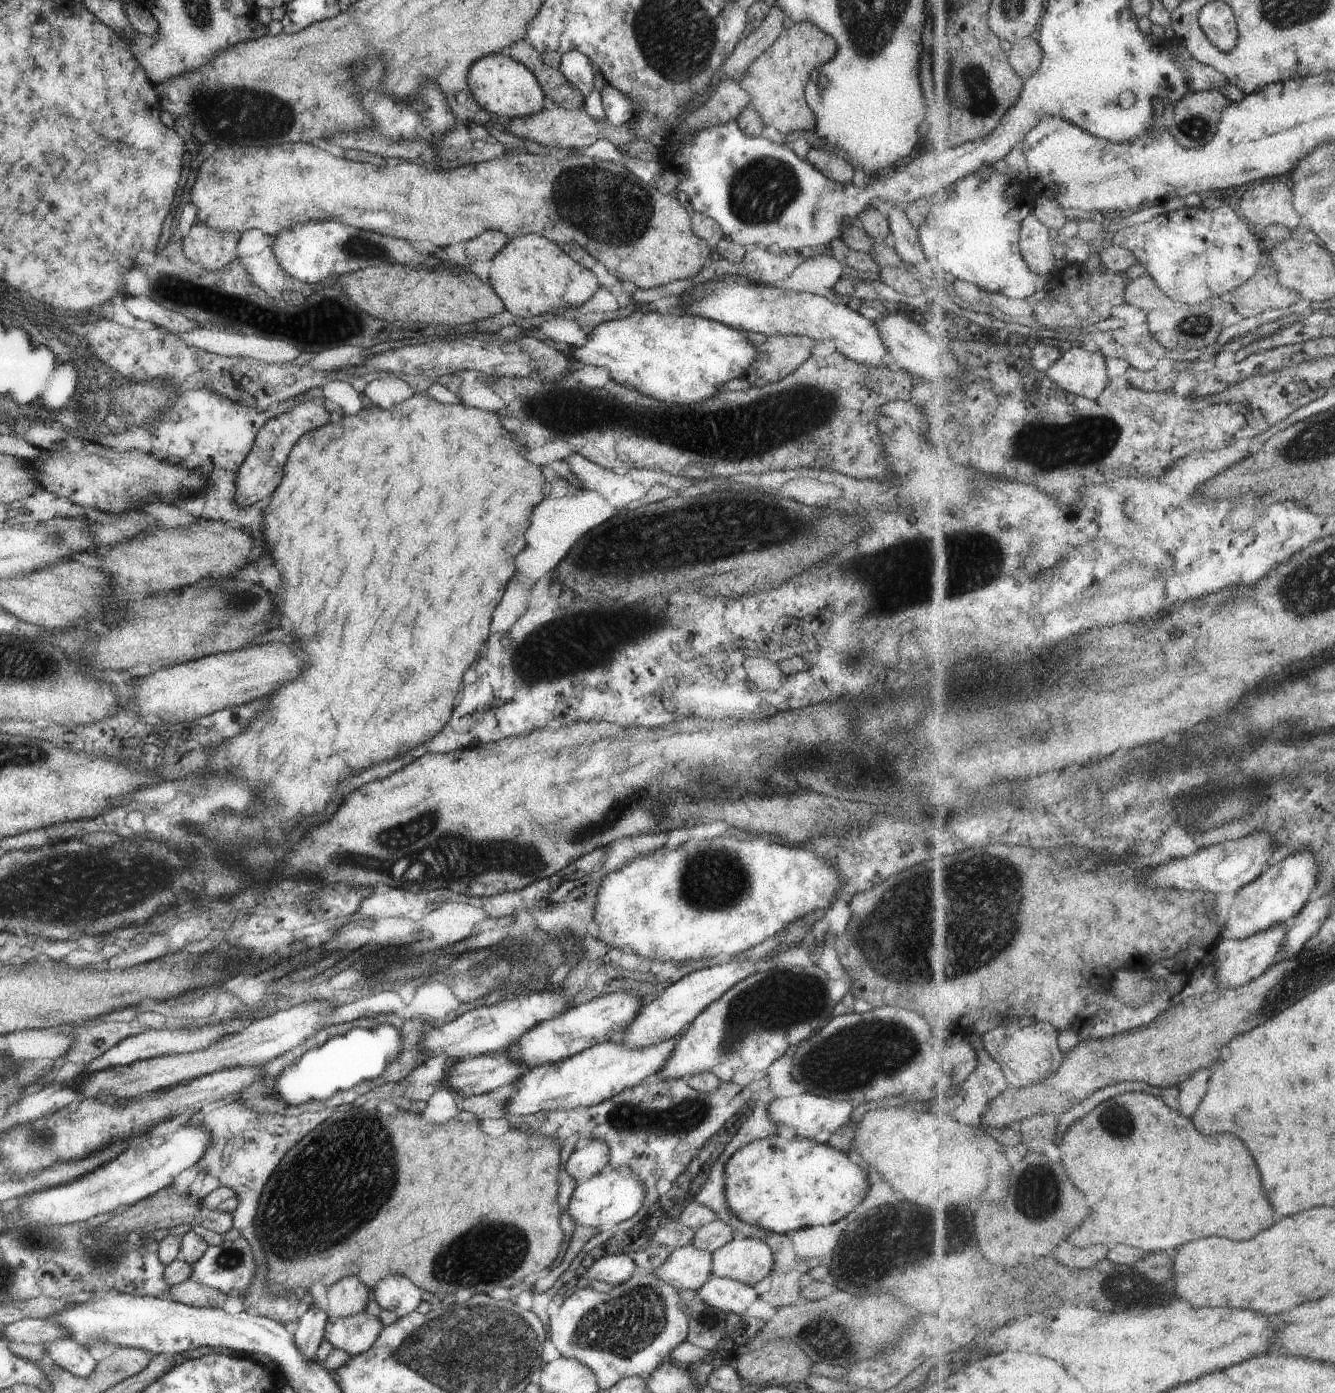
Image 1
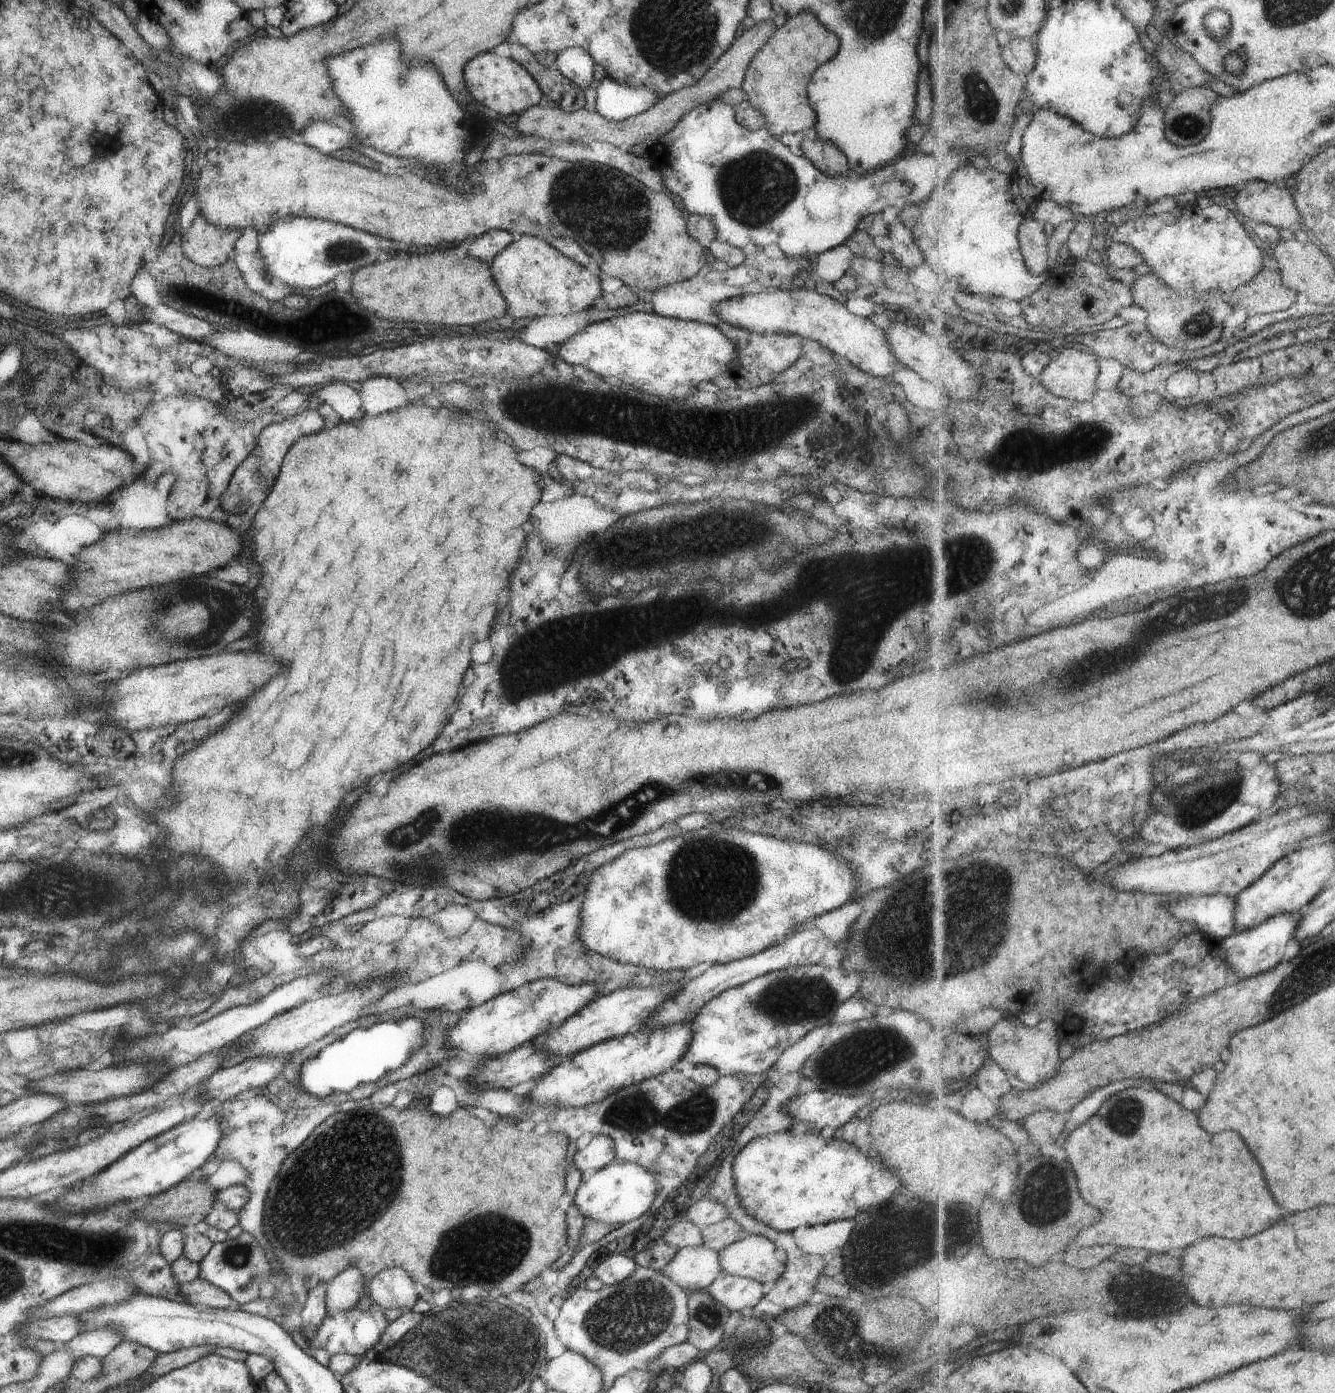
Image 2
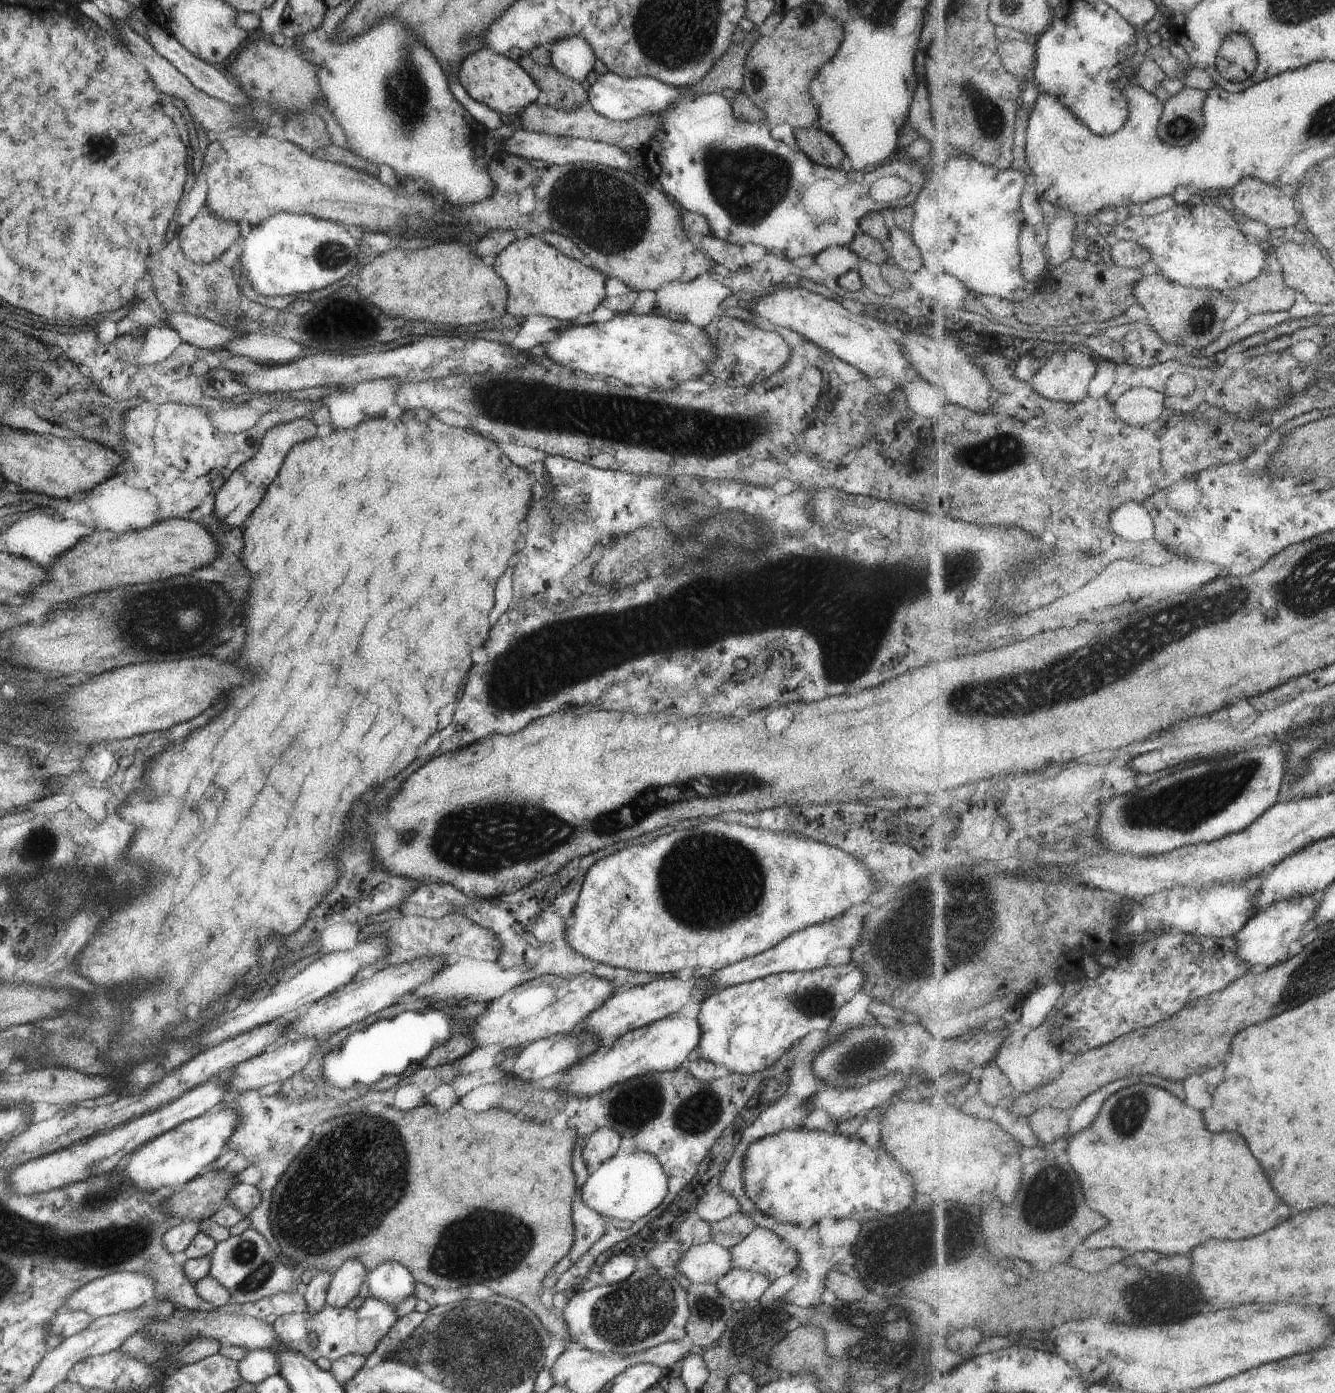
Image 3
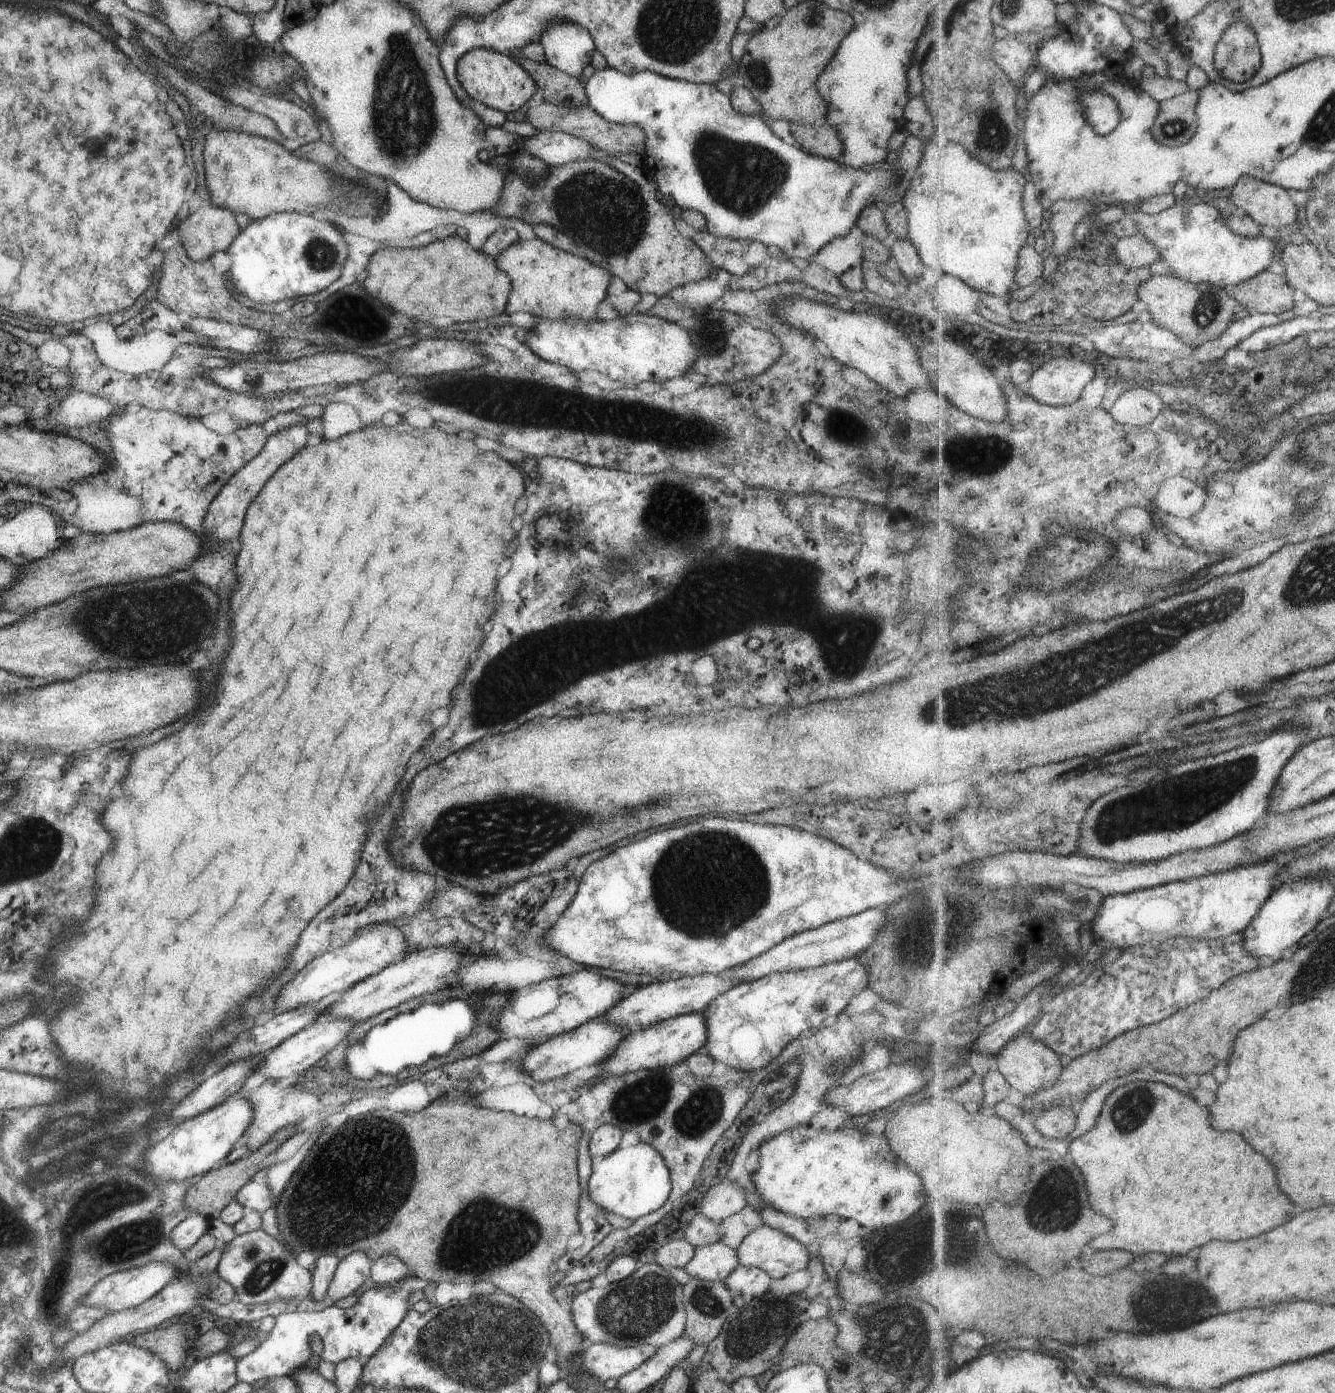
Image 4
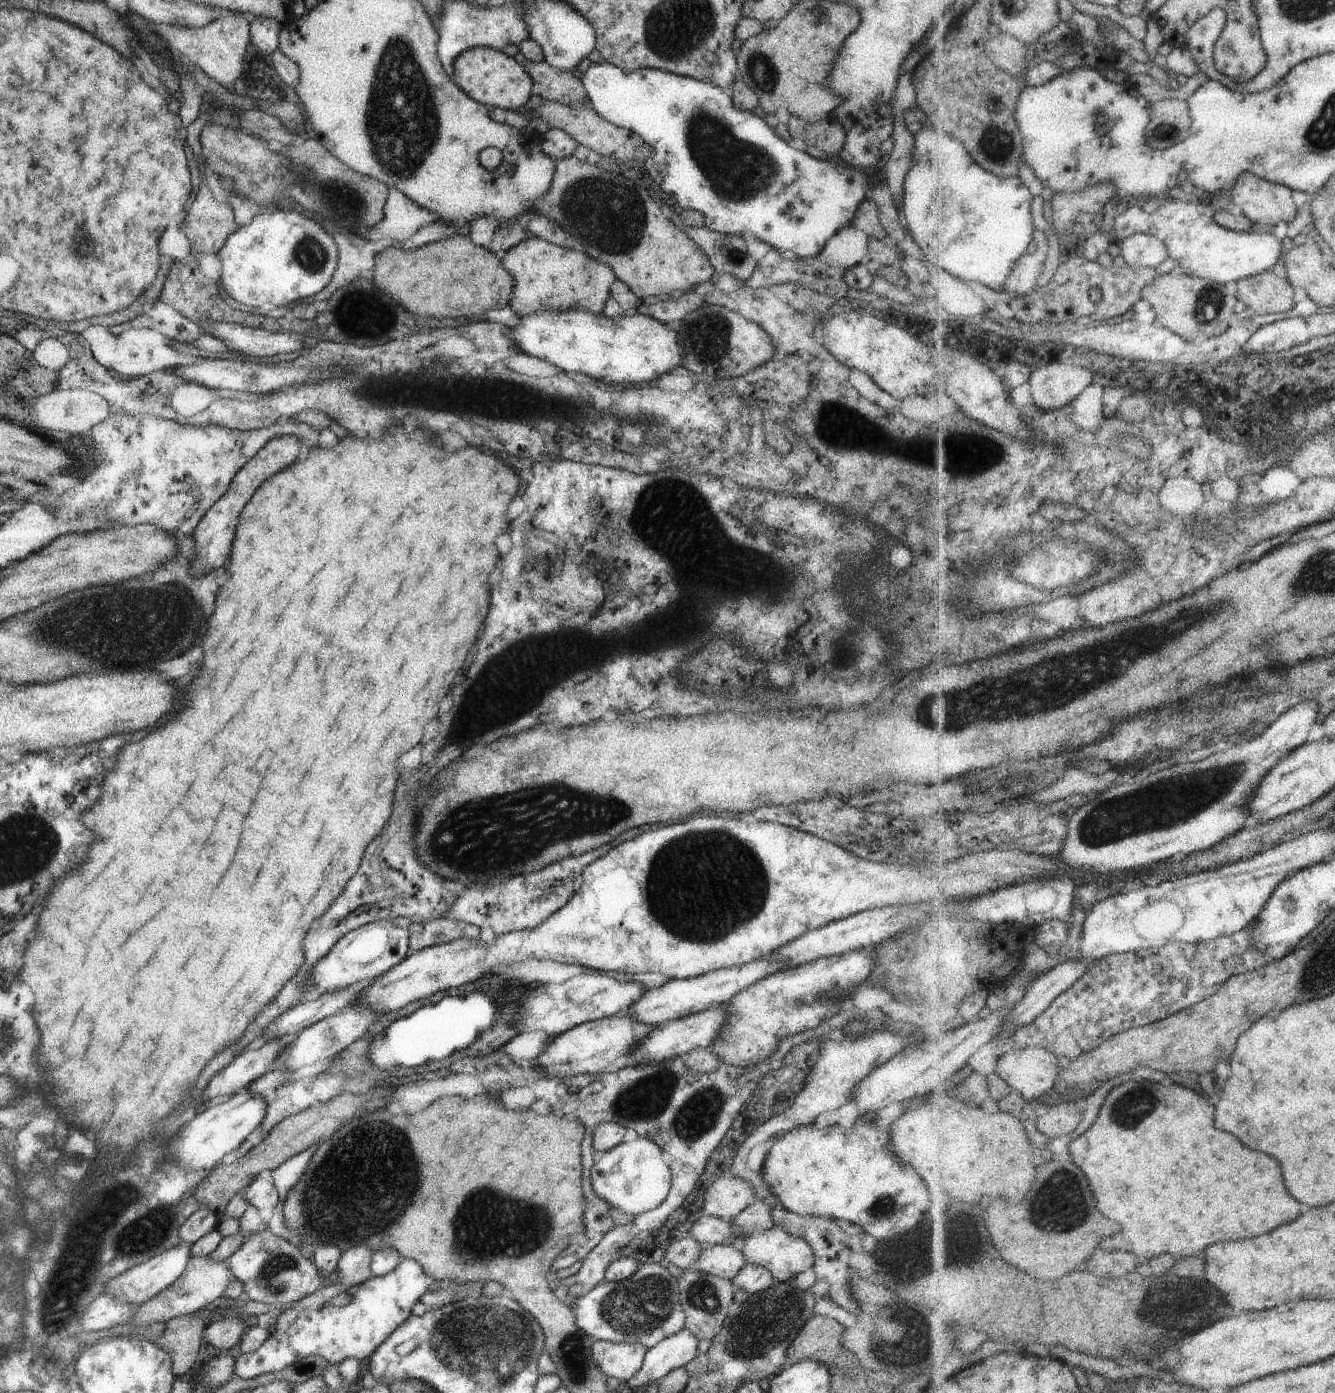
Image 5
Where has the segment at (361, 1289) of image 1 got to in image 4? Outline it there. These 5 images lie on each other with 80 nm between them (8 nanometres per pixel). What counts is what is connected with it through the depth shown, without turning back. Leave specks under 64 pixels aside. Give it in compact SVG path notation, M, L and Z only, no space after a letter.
M353 1251L338 1260L326 1290L326 1298L334 1303L353 1294L370 1276L371 1261L361 1251Z

